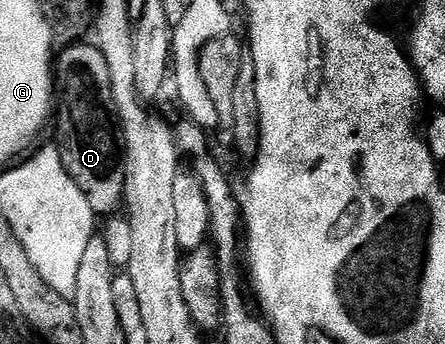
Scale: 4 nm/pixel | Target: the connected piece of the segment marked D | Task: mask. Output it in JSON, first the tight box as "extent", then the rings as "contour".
{"extent":[53,43,125,216],"contour":[[[69,43],[56,54],[53,79],[55,82],[55,121],[57,141],[63,167],[85,194],[94,216],[114,216],[124,206],[125,196],[125,136],[117,120],[117,108],[111,95],[111,71],[107,59],[93,43]]]}

